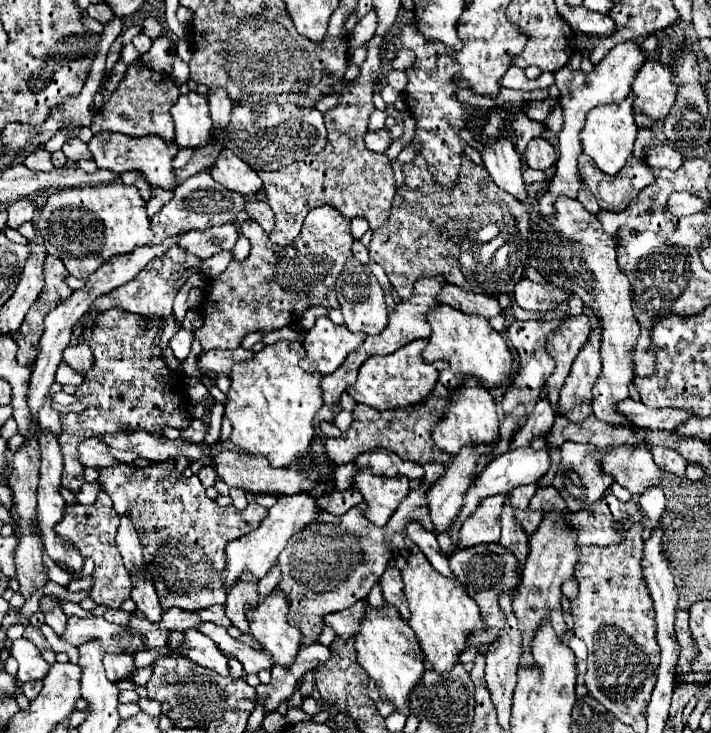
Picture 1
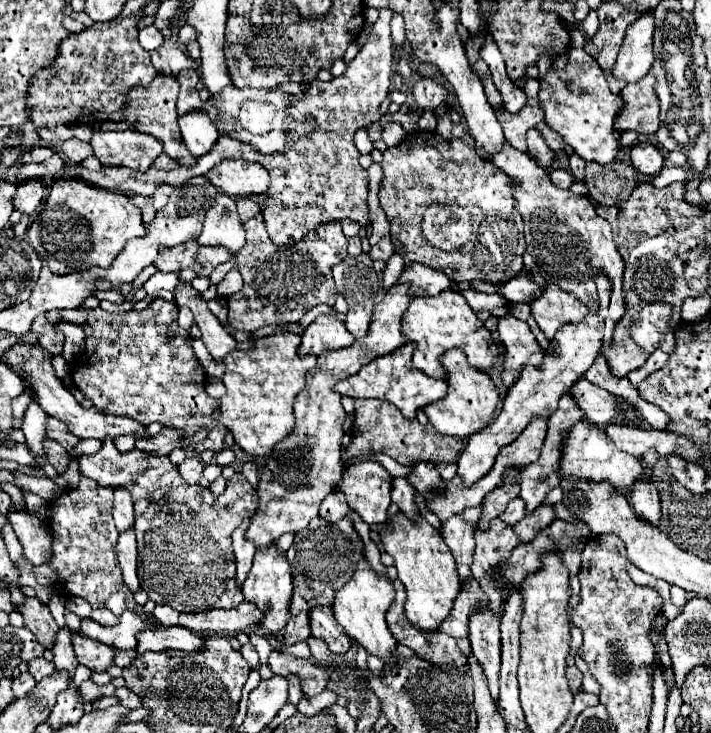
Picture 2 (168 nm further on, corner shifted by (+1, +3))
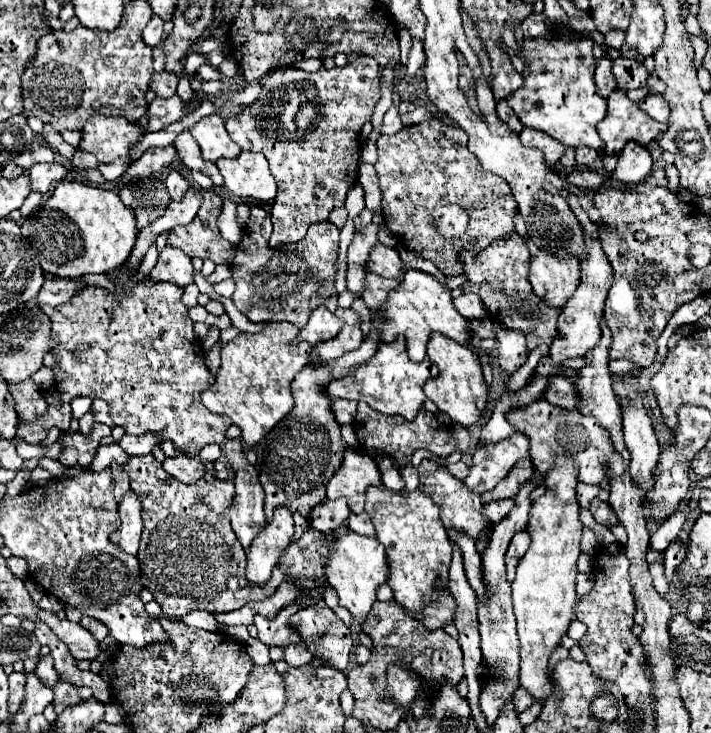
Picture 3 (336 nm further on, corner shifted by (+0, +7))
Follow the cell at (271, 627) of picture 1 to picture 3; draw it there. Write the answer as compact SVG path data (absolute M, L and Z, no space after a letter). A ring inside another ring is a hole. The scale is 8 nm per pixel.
M278 506L278 510L274 510L274 516L266 520L264 528L250 544L246 566L246 578L250 582L264 584L270 578L272 568L280 562L284 550L292 542L292 534L292 514L290 510L284 510L284 506Z

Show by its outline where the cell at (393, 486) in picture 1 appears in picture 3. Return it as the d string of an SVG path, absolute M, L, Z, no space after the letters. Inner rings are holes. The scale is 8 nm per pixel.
M346 448L342 466L334 472L326 486L326 498L346 498L348 506L354 514L364 512L364 500L366 500L366 488L368 486L380 486L380 472L366 452Z

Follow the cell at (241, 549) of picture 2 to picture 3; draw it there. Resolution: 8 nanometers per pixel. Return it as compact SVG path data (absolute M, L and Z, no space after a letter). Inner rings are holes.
M238 438L234 440L228 440L224 444L224 456L228 460L228 466L232 468L234 472L234 484L236 484L236 494L232 498L232 504L230 504L230 510L228 510L228 516L230 516L230 522L232 522L232 528L238 536L238 540L242 542L244 550L250 548L250 542L254 540L254 536L258 534L258 530L264 526L266 522L266 516L264 516L264 494L262 494L262 486L258 482L258 472L256 468L246 460L246 454L242 450L242 442Z

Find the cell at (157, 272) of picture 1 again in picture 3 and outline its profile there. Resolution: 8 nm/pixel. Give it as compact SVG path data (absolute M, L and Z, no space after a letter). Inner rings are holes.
M206 190L194 222L176 226L170 232L168 244L178 246L190 258L208 258L216 264L228 266L236 248L218 234L218 214L222 214L222 196L218 196L214 190Z

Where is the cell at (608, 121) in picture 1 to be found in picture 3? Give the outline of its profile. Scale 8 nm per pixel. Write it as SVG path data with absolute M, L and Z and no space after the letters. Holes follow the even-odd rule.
M550 26L540 38L524 36L522 42L516 42L516 46L520 48L520 58L528 68L528 74L524 76L522 86L508 94L506 102L526 128L542 130L564 146L576 148L584 144L590 148L600 148L602 140L596 132L596 124L606 114L606 100L596 92L594 86L594 40L564 40L566 34L568 30Z

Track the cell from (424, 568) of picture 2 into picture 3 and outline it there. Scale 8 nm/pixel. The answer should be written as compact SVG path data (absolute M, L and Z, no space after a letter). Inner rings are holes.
M370 486L366 490L366 512L372 518L372 524L376 528L376 538L382 542L388 558L388 586L394 592L394 598L406 606L408 610L420 610L422 606L430 604L434 582L440 580L444 586L448 584L448 566L452 558L452 542L446 534L446 528L442 526L442 520L438 516L438 506L430 502L430 498L422 496L420 490L414 492L392 492L386 490L386 486Z

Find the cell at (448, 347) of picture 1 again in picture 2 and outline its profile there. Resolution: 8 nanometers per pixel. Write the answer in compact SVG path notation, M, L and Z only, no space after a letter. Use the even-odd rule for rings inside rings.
M445 290L429 298L413 298L409 310L403 316L403 334L407 342L417 344L413 352L413 364L433 378L447 378L447 370L441 366L441 356L451 348L463 350L467 354L469 364L483 372L491 372L501 352L499 344L493 340L493 334L477 318L467 300L453 290Z

